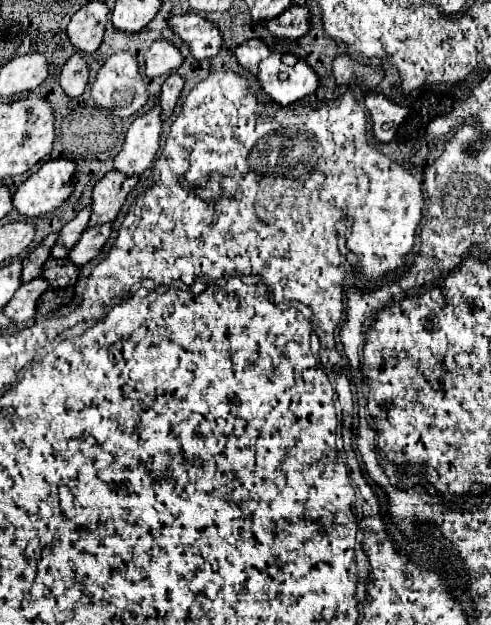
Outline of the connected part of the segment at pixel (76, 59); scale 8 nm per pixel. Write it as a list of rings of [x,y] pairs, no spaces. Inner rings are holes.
[[[74,54],[66,60],[60,72],[60,88],[68,96],[80,96],[88,84],[88,66],[80,54]]]

